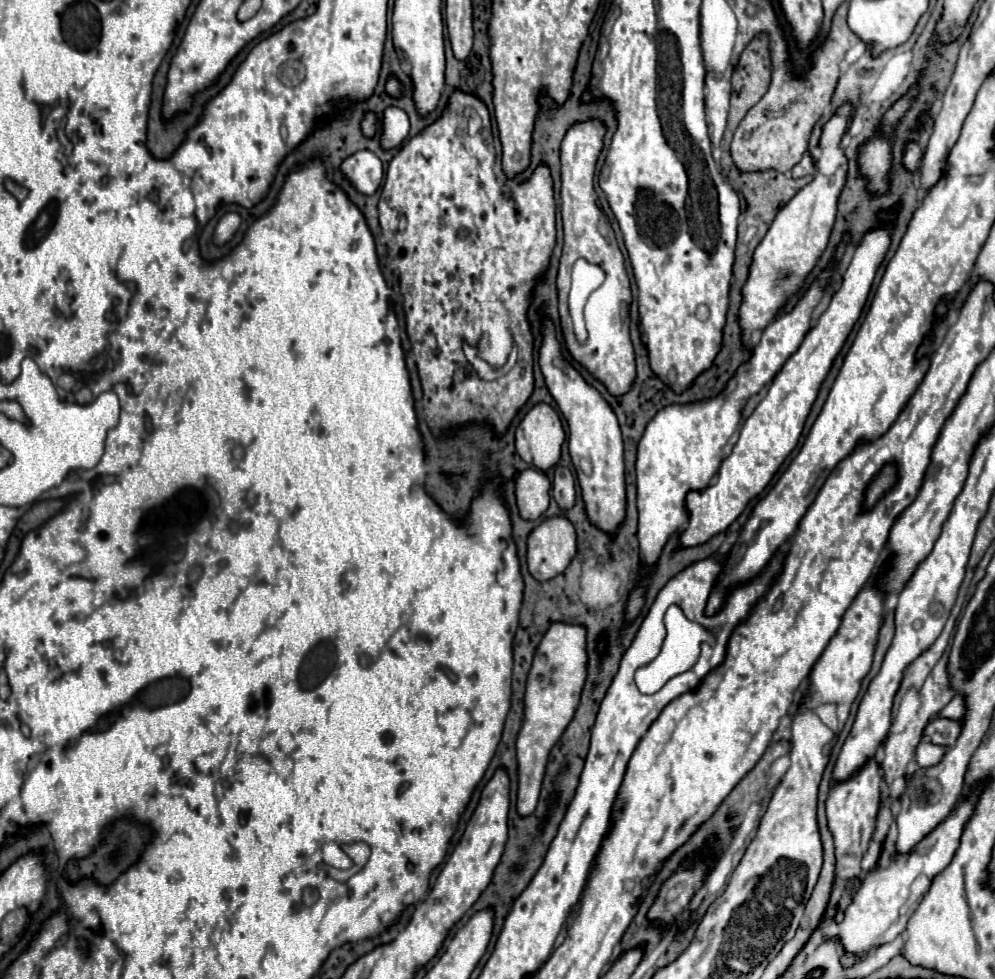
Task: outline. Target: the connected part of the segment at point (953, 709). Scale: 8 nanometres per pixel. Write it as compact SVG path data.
M956 696L956 698L952 698L952 702L946 706L946 708L942 708L934 718L948 718L948 720L958 720L960 716L964 714L964 700L960 698L960 696Z

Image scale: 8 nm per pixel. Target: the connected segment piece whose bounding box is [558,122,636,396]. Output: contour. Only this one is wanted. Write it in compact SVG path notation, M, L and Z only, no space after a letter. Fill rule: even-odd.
M584 122L572 126L564 140L562 140L562 214L564 214L564 252L560 258L560 270L558 270L558 302L560 302L560 320L562 320L562 332L566 338L566 346L574 360L578 360L592 376L596 376L600 382L606 384L606 388L620 396L630 390L636 366L634 366L634 350L628 334L630 324L630 280L624 268L624 256L616 244L614 230L606 218L606 214L598 208L596 196L594 196L594 170L596 160L602 150L602 136L604 128L598 122ZM578 258L588 260L590 264L596 264L604 270L606 280L600 288L592 292L588 298L588 312L586 312L586 330L588 338L584 344L576 340L572 320L568 314L568 292L570 292L570 272Z

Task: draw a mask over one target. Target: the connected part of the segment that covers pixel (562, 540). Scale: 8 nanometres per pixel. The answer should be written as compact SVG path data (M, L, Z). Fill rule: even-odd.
M546 518L528 538L528 570L544 582L560 574L576 554L576 532L568 518Z

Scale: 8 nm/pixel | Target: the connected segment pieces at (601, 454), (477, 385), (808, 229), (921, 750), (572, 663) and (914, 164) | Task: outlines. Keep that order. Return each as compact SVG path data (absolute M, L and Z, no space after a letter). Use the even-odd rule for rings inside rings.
M548 316L542 318L542 348L538 362L550 394L568 422L570 456L582 488L588 518L604 532L614 532L618 524L624 520L626 508L622 432L616 414L612 412L612 406L604 400L604 396L594 386L590 386L582 378L582 374L564 358L560 342L556 338L554 322Z
M454 90L446 104L444 116L426 126L414 138L408 138L402 144L402 150L390 160L378 202L380 226L398 266L400 292L406 312L406 332L412 342L424 390L426 422L434 434L442 428L468 420L488 420L496 426L496 432L502 434L514 414L526 404L534 388L534 338L526 320L526 310L534 280L548 268L556 242L554 182L548 164L540 162L528 180L514 188L500 186L500 180L494 174L494 162L496 154L490 132L490 114L484 100L476 94ZM466 108L474 108L480 120L484 120L480 132L470 132L470 120L464 114ZM462 338L470 344L478 344L480 358L492 366L502 366L512 342L516 342L518 362L502 378L484 382L466 362Z
M842 104L836 114L824 124L820 136L820 158L816 162L816 176L806 184L774 218L768 234L758 244L754 252L754 262L750 266L750 276L744 286L744 302L740 306L740 326L742 340L750 350L750 334L756 328L766 328L776 312L786 304L786 300L802 286L804 278L818 262L824 252L830 230L836 218L836 202L846 184L848 158L842 148L842 140L852 122L852 104Z
M920 742L916 748L916 762L918 766L924 766L924 768L934 766L940 762L940 756L944 756L944 752L946 750L940 746L932 746L930 742Z
M562 622L552 624L550 630L544 634L544 638L536 650L534 662L532 662L532 670L530 670L528 686L526 686L526 698L524 698L524 724L522 724L522 730L516 740L518 784L520 784L518 786L518 812L522 816L532 814L536 808L548 752L556 744L556 740L562 736L562 732L566 730L566 726L570 724L570 720L574 716L574 710L580 702L580 690L584 686L584 678L586 678L586 630L582 626L574 626L574 624L562 624Z
M910 140L910 142L904 146L904 152L902 152L902 166L906 168L906 172L918 174L918 172L920 172L922 156L924 156L922 144L920 144L918 140Z

